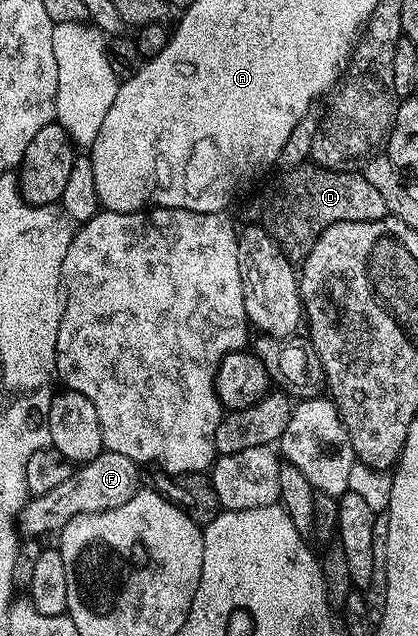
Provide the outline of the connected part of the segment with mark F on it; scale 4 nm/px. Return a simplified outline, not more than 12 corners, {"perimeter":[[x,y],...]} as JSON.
{"perimeter":[[99,452],[19,511],[23,538],[125,506],[140,465]]}

